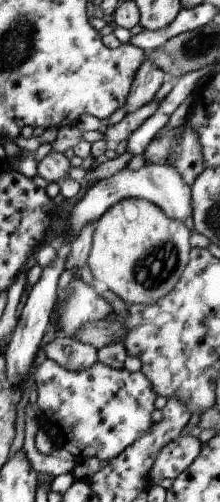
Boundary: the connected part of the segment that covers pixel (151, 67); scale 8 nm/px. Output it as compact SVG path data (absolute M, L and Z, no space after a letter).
M145 58L135 72L133 84L125 100L125 114L135 112L143 104L152 101L153 94L159 90L164 79L166 77L159 66L155 66L149 58Z

